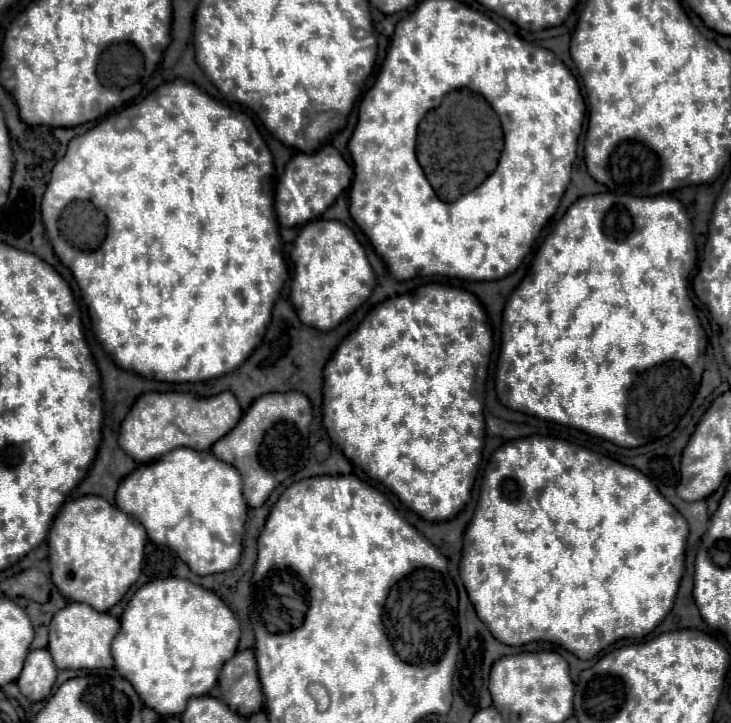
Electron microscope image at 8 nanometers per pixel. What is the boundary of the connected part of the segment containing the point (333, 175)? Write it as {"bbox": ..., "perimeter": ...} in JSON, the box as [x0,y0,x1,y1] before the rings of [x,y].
{"bbox":[275,144,351,228],"perimeter":[[[329,144],[313,154],[295,154],[293,160],[289,160],[289,164],[285,166],[285,174],[275,190],[275,212],[279,224],[293,228],[303,226],[313,218],[319,218],[335,202],[335,198],[351,184],[351,178],[351,166]]]}

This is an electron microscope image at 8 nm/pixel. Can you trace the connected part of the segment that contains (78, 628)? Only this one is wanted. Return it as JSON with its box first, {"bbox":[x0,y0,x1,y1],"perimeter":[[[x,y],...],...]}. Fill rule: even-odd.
{"bbox":[47,602,119,670],"perimeter":[[[69,602],[65,608],[61,608],[51,624],[49,624],[49,646],[47,650],[53,656],[53,662],[59,670],[71,668],[71,670],[81,670],[81,668],[111,668],[113,658],[111,658],[111,640],[119,632],[119,620],[111,616],[109,612],[97,612],[87,604],[79,602]]]}

